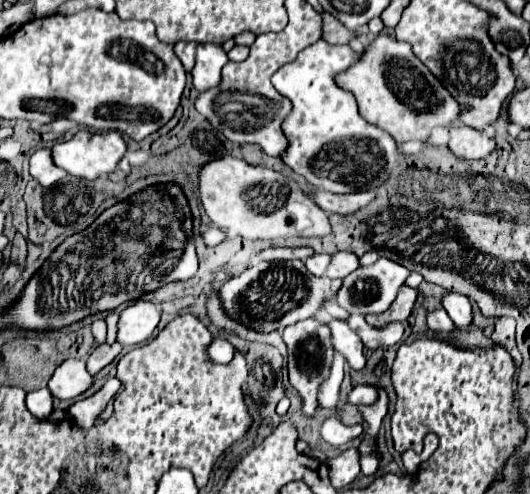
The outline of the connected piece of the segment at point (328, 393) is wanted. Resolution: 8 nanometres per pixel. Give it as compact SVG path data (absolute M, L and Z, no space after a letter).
M335 353L333 367L331 367L331 375L329 375L329 379L321 385L321 407L335 409L335 407L339 405L341 383L343 383L343 365L345 365L343 355L341 355L341 353Z

